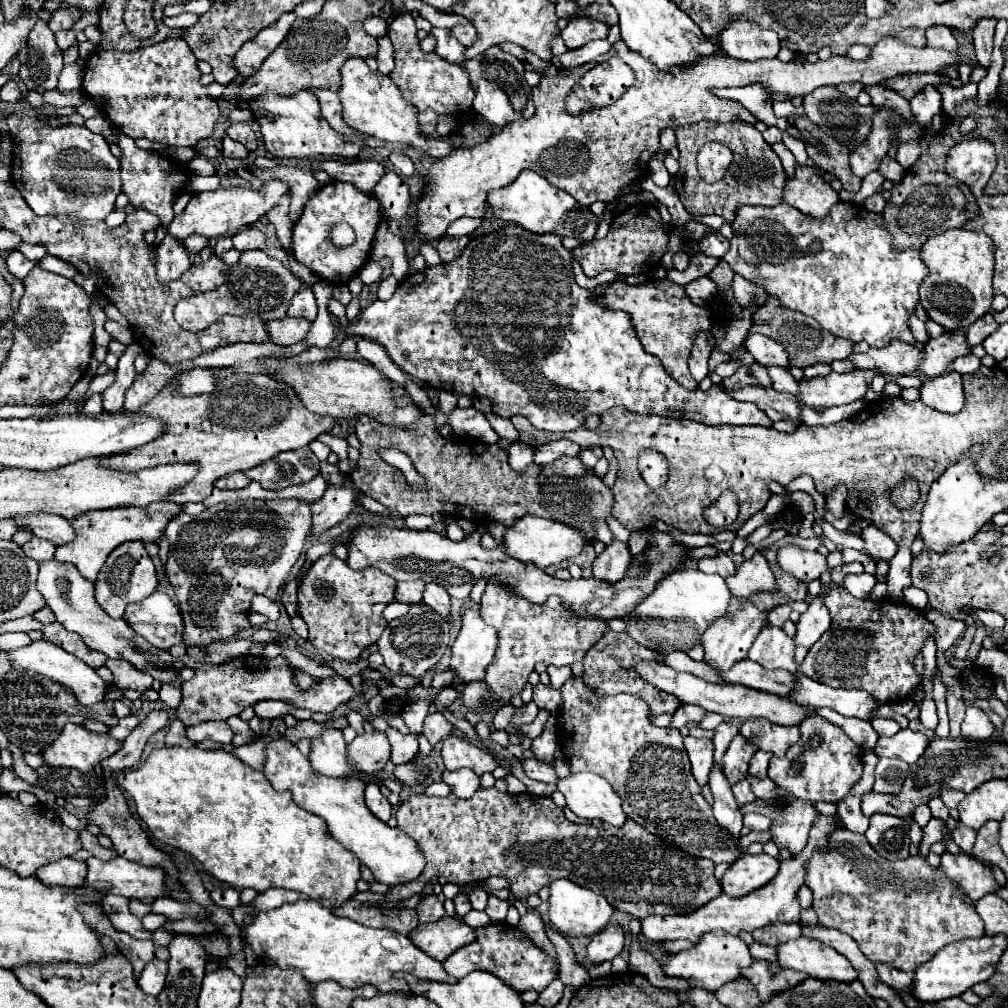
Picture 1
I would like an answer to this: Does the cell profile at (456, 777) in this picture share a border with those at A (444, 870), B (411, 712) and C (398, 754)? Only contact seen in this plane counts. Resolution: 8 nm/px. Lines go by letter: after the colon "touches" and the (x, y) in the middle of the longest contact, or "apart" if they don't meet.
A: touches (462, 797)
B: apart
C: apart

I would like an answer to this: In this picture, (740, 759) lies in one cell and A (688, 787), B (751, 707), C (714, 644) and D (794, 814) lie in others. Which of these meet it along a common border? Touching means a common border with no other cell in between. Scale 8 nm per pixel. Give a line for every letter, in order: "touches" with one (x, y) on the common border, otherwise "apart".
A: apart
B: apart
C: apart
D: apart

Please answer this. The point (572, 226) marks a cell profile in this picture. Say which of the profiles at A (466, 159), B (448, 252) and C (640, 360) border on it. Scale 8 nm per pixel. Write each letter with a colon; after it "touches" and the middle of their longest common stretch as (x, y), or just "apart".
A: touches (545, 179)
B: apart
C: touches (534, 232)

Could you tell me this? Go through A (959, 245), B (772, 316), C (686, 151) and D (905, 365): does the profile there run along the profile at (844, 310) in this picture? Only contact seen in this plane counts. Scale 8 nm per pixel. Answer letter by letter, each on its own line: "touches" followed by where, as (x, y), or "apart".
A: touches (927, 274)
B: touches (812, 318)
C: touches (754, 205)
D: touches (894, 339)

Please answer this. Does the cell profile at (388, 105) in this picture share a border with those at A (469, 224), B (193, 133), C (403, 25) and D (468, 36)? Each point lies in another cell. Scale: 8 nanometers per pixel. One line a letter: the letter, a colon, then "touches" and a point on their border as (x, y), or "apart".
A: apart
B: apart
C: touches (413, 105)
D: apart

